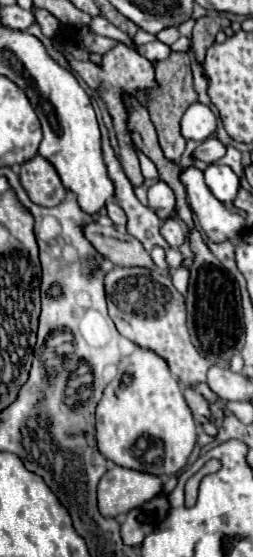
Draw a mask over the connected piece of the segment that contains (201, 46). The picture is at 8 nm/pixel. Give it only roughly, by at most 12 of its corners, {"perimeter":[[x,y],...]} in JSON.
{"perimeter":[[224,16],[196,20],[192,52],[202,62],[220,30],[230,26]]}

